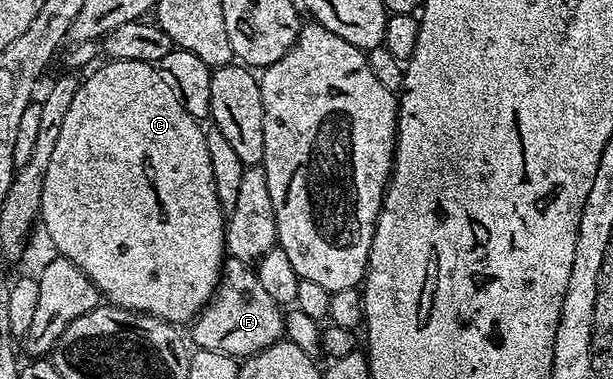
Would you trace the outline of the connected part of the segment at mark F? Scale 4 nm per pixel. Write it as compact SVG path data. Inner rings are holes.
M229 258L213 295L205 309L193 319L192 345L198 350L223 352L232 358L244 360L253 354L271 348L271 344L282 341L285 333L285 316L282 307L271 300L271 295L259 284L256 269L246 263Z

